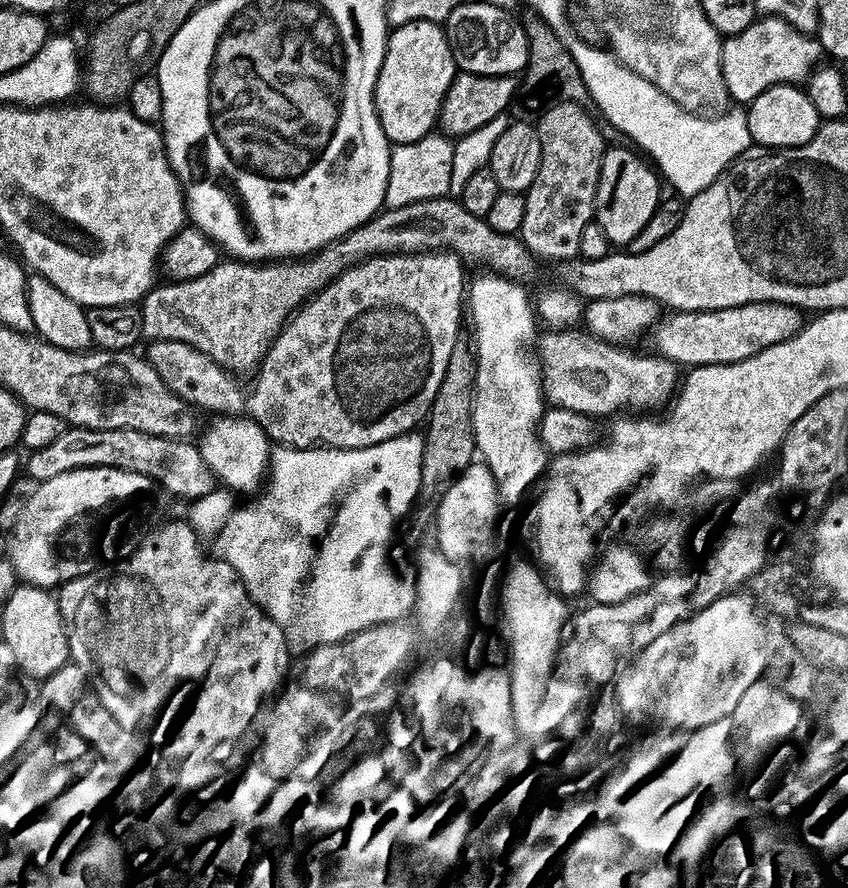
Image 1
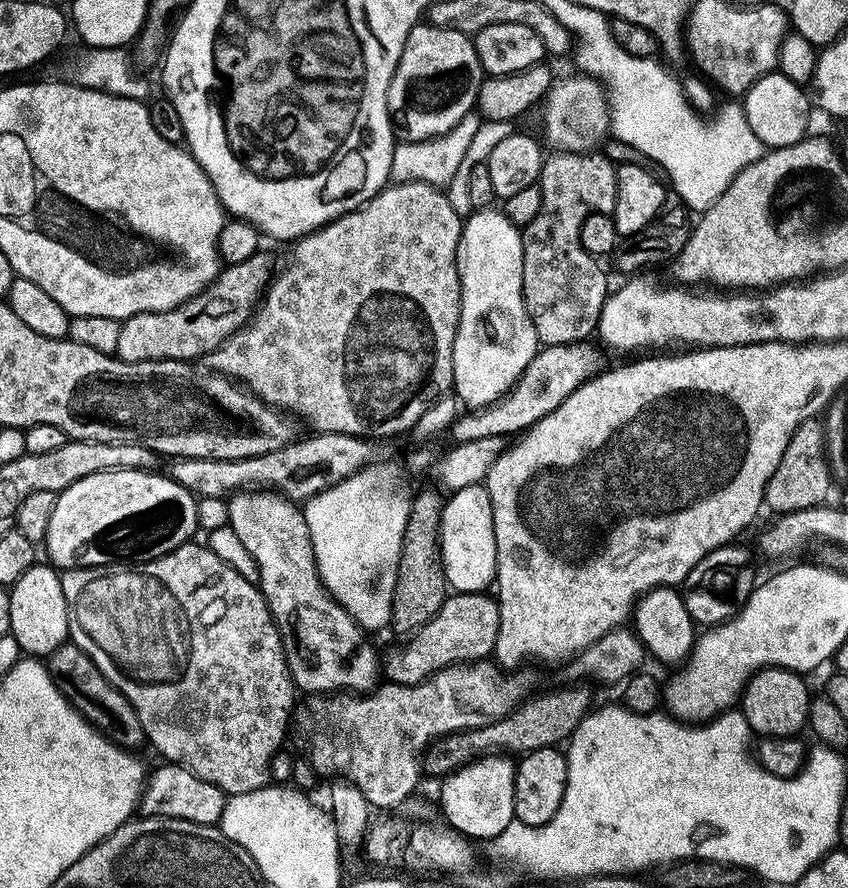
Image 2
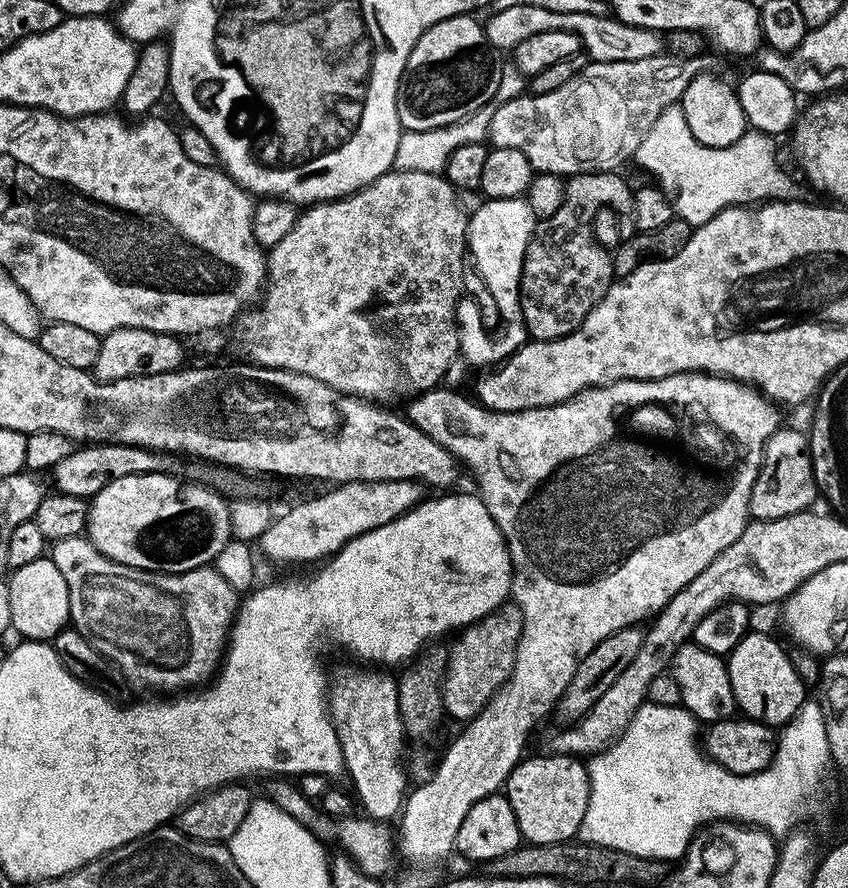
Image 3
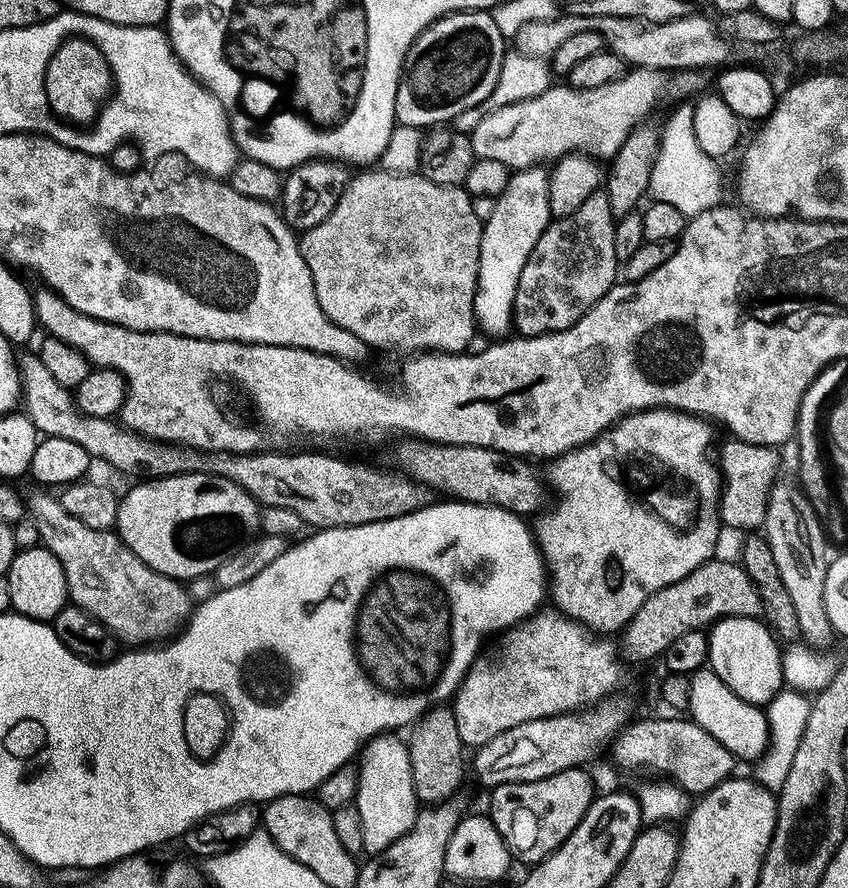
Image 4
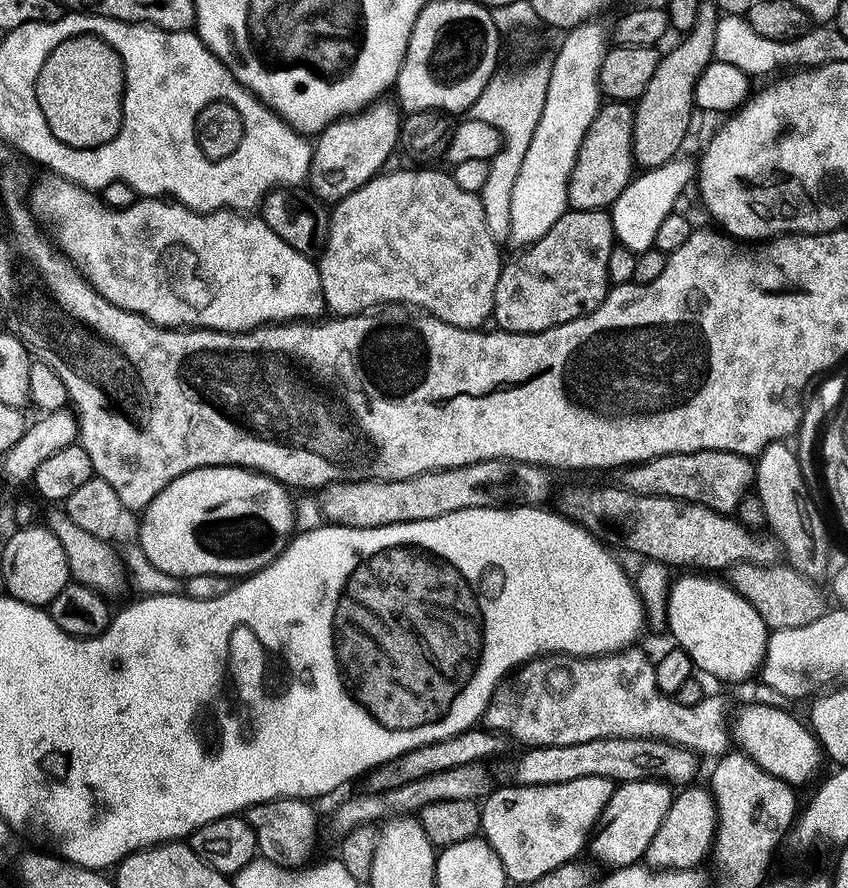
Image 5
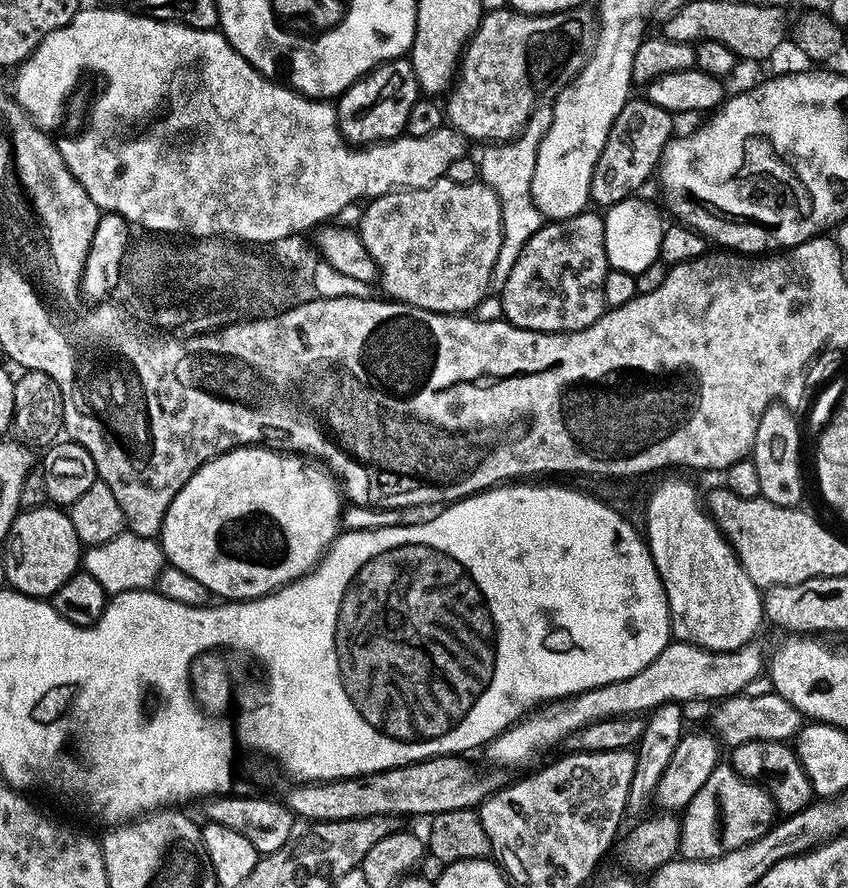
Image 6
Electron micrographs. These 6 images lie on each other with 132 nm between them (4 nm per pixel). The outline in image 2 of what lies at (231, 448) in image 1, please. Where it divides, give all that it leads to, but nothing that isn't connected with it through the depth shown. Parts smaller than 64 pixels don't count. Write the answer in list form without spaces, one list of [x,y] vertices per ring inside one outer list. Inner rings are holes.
[[[271,490],[237,492],[228,502],[227,527],[238,534],[238,542],[242,542],[242,546],[250,550],[250,558],[254,558],[258,587],[282,638],[292,683],[301,693],[308,692],[304,694],[367,694],[373,691],[382,676],[381,657],[376,657],[375,646],[364,640],[365,629],[356,623],[356,619],[328,593],[320,581],[303,511],[293,501]]]

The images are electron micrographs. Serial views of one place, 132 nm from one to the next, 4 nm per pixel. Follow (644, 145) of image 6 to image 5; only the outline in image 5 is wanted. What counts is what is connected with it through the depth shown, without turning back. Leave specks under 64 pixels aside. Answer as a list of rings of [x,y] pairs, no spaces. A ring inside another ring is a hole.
[[[604,102],[594,122],[586,130],[586,138],[578,150],[574,170],[568,179],[568,206],[578,210],[608,210],[634,179],[632,143],[634,142],[634,108],[628,102]]]

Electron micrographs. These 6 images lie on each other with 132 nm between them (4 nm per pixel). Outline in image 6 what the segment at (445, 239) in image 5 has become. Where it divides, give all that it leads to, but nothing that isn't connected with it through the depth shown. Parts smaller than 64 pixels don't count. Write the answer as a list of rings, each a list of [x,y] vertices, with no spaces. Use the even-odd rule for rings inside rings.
[[[445,178],[436,180],[425,188],[401,188],[394,192],[387,192],[385,196],[378,196],[367,201],[361,214],[358,235],[362,246],[368,251],[368,257],[371,258],[373,265],[384,271],[383,295],[385,297],[398,300],[401,304],[413,304],[422,310],[431,312],[472,314],[484,297],[489,295],[490,289],[493,287],[494,266],[498,262],[498,250],[502,250],[502,206],[498,202],[498,194],[494,194],[494,190],[483,182],[459,184]]]

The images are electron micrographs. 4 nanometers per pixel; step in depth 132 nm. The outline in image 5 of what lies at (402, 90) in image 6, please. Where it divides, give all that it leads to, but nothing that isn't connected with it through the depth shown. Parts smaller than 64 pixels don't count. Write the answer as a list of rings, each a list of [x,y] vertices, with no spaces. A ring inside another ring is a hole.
[[[388,98],[373,100],[361,112],[353,112],[342,120],[335,120],[315,137],[307,183],[317,200],[321,202],[341,200],[380,175],[387,165],[384,163],[391,158],[392,151],[397,151],[400,142],[402,116],[397,105],[389,100]]]

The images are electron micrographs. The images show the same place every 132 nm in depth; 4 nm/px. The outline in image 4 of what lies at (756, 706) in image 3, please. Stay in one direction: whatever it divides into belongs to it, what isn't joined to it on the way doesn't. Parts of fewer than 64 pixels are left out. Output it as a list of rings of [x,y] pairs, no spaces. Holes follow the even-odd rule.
[[[726,616],[711,625],[708,664],[738,698],[757,706],[767,706],[785,687],[781,645],[767,623],[756,618]]]

